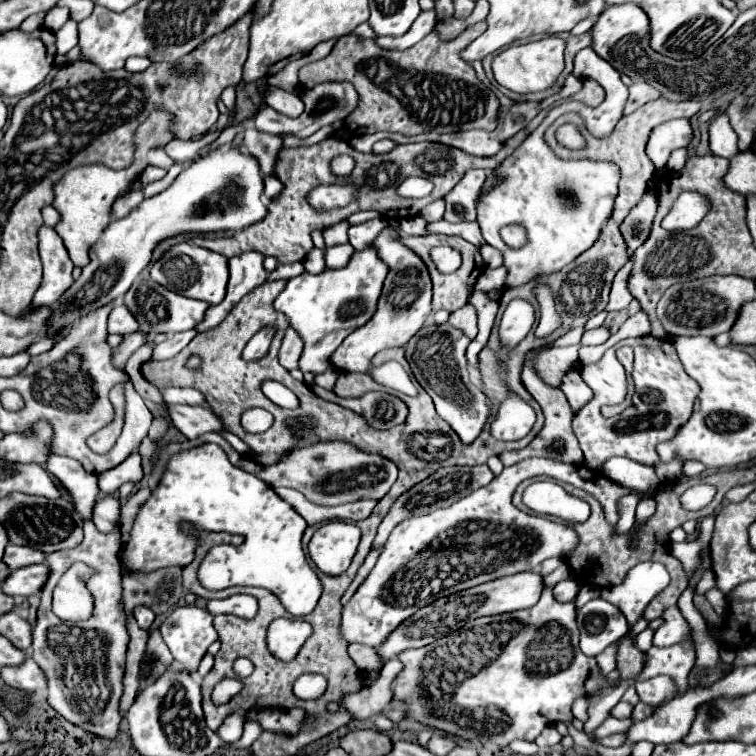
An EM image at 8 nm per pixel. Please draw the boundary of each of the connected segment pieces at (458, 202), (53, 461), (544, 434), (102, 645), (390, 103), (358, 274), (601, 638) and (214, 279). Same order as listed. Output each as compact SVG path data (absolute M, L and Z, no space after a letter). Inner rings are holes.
M471 171L465 173L465 177L453 187L453 191L445 197L447 209L445 209L445 221L449 223L461 223L461 221L475 221L475 205L481 191L481 185L485 183L483 171Z
M47 455L45 467L55 479L59 479L61 487L71 495L75 509L83 519L90 520L93 507L97 501L97 475L87 473L81 463L61 455Z
M525 369L523 373L523 385L527 387L527 391L533 395L533 399L541 405L543 413L545 413L545 425L543 429L539 431L539 435L521 451L505 451L501 455L501 461L505 467L513 465L513 463L519 463L523 459L529 459L529 457L547 457L547 459L555 459L555 461L563 461L563 463L573 463L573 465L579 465L583 463L583 453L581 453L581 447L577 443L577 437L571 429L571 419L573 419L573 411L571 411L571 405L565 397L565 393L559 389L559 387L551 387L547 385L535 369Z
M91 521L83 523L85 539L75 549L55 551L47 555L49 577L41 589L41 603L37 611L37 625L33 629L31 657L43 669L47 677L47 703L69 723L81 727L83 731L97 735L101 739L117 737L119 731L119 697L123 693L121 677L125 667L125 651L129 635L125 629L125 613L121 611L121 573L117 553L121 549L121 531L113 529L111 533L99 533ZM73 563L87 563L95 569L95 575L87 581L87 589L95 601L95 613L81 623L69 623L55 617L51 611L51 593L59 583L61 575ZM79 633L87 633L87 639L81 639Z
M475 23L451 41L443 41L437 29L433 29L423 41L415 43L407 51L385 51L375 45L373 39L357 35L339 37L325 59L299 69L299 85L303 89L313 89L323 81L351 81L359 93L357 109L345 119L345 127L351 135L377 131L395 131L405 135L425 131L451 133L465 129L491 131L497 125L499 101L495 93L475 77L475 69L459 57L461 49L465 49L485 29L485 23Z
M369 247L355 251L343 269L325 269L319 275L305 271L285 285L273 305L289 319L291 327L303 339L303 353L299 359L299 369L303 373L309 371L319 375L329 369L329 357L341 345L341 341L373 317L387 271L387 265L379 261L375 249Z
M595 599L579 609L577 627L581 631L579 647L589 657L599 655L629 631L623 613L605 599Z
M177 243L169 251L165 251L159 261L153 263L151 279L183 297L201 299L201 301L207 301L209 305L217 305L219 301L223 301L227 281L229 281L227 261L229 261L227 257L209 249L197 247L193 243Z

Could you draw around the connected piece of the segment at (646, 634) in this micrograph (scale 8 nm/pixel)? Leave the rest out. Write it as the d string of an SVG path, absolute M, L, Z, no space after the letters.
M645 629L643 633L639 633L639 635L635 635L635 637L633 637L633 645L635 645L639 651L647 653L647 651L649 651L649 647L651 647L653 633L655 633L653 629Z

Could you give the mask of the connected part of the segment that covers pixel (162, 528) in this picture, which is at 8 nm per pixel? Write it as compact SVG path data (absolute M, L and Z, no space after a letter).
M203 443L199 447L181 451L173 455L165 471L161 475L161 481L153 489L151 497L141 505L129 541L125 543L121 551L121 573L151 573L161 567L169 565L189 565L195 559L197 551L197 537L183 531L181 525L187 523L197 531L227 531L227 533L241 533L245 540L239 547L233 545L217 545L213 547L207 557L201 563L201 583L207 589L219 591L231 586L251 586L269 589L273 595L279 597L279 601L285 605L285 609L295 617L309 615L321 597L321 581L317 579L317 573L307 563L307 557L303 553L301 537L307 529L305 519L283 499L275 495L275 491L259 481L255 475L237 469L229 463L225 451L215 443Z

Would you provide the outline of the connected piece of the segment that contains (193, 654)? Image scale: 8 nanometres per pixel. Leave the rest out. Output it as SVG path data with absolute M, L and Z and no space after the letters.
M197 605L175 607L161 623L161 635L173 657L183 665L183 669L191 669L191 675L197 671L207 647L217 639L213 615Z

